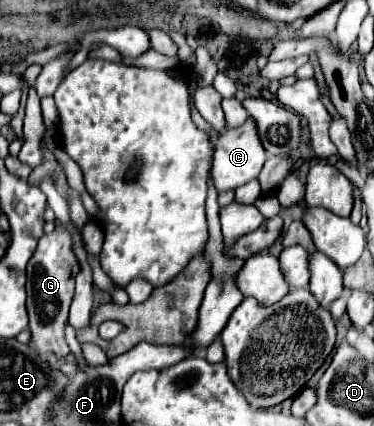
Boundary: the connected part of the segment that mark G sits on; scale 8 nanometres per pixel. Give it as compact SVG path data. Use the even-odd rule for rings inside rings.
M54 220L56 228L52 234L44 234L36 246L36 254L28 262L28 314L30 314L30 332L32 342L38 350L38 354L54 352L56 356L68 356L70 348L66 344L64 328L68 322L68 308L74 296L74 278L80 272L80 264L76 260L76 254L72 250L72 238L68 228Z

